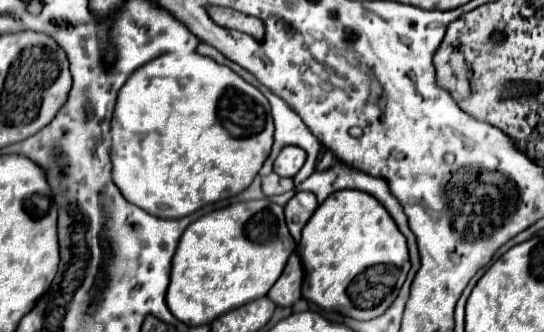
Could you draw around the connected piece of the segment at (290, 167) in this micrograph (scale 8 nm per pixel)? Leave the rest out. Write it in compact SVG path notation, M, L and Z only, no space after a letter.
M284 147L274 161L274 171L280 177L294 177L306 161L306 153L300 147Z

